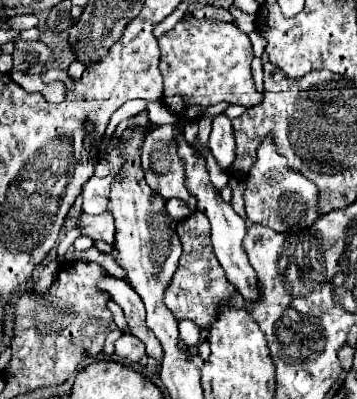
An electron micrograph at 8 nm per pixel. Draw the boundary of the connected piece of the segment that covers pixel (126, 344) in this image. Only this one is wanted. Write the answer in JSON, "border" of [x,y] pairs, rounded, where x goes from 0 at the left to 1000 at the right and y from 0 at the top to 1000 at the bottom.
{"border":[[[345,835],[328,855],[322,855],[322,885],[333,895],[350,895],[361,905],[389,905],[401,890],[406,890],[406,875],[401,875],[401,860],[367,840],[367,835]]]}

